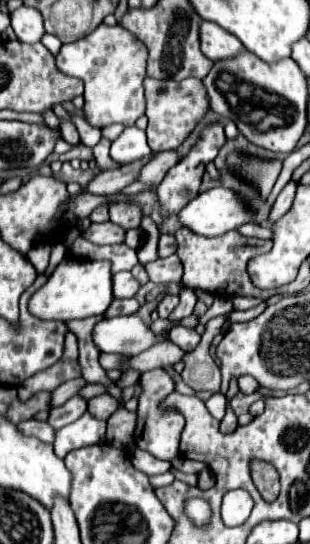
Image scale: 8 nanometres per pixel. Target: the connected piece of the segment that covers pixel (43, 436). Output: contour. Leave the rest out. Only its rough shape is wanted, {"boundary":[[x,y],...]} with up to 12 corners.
{"boundary":[[25,420],[19,430],[53,444],[55,430],[41,420]]}

